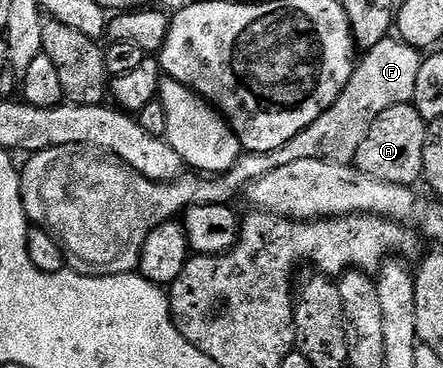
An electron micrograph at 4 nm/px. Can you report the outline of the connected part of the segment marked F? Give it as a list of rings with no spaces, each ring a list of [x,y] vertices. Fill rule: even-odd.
[[[389,38],[378,42],[378,46],[367,49],[359,57],[357,66],[352,71],[350,82],[346,82],[334,106],[330,106],[330,110],[326,110],[326,114],[322,114],[309,128],[302,130],[302,134],[295,136],[285,148],[279,148],[276,152],[244,154],[232,169],[212,179],[201,178],[196,174],[190,174],[192,176],[181,174],[171,182],[151,180],[133,168],[129,168],[128,165],[121,164],[115,158],[105,158],[103,155],[81,150],[75,144],[31,153],[25,159],[28,161],[22,164],[20,174],[24,213],[28,215],[33,225],[47,228],[59,240],[60,245],[64,248],[69,269],[89,276],[117,276],[127,272],[136,272],[140,267],[142,246],[146,246],[146,238],[150,238],[152,231],[165,224],[166,221],[179,217],[195,204],[201,202],[222,204],[231,201],[231,196],[239,188],[240,191],[247,189],[248,185],[262,178],[262,174],[278,166],[286,166],[290,162],[332,160],[335,164],[352,164],[358,154],[358,146],[362,146],[362,138],[366,138],[378,114],[382,114],[382,110],[390,110],[390,106],[413,103],[414,86],[418,83],[421,59],[421,53],[417,49],[410,47],[399,38]]]

